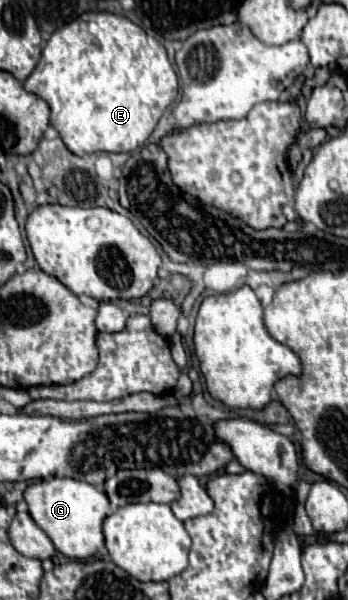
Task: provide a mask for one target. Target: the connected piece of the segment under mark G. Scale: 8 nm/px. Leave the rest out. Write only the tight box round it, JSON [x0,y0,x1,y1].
[25,478,111,560]

